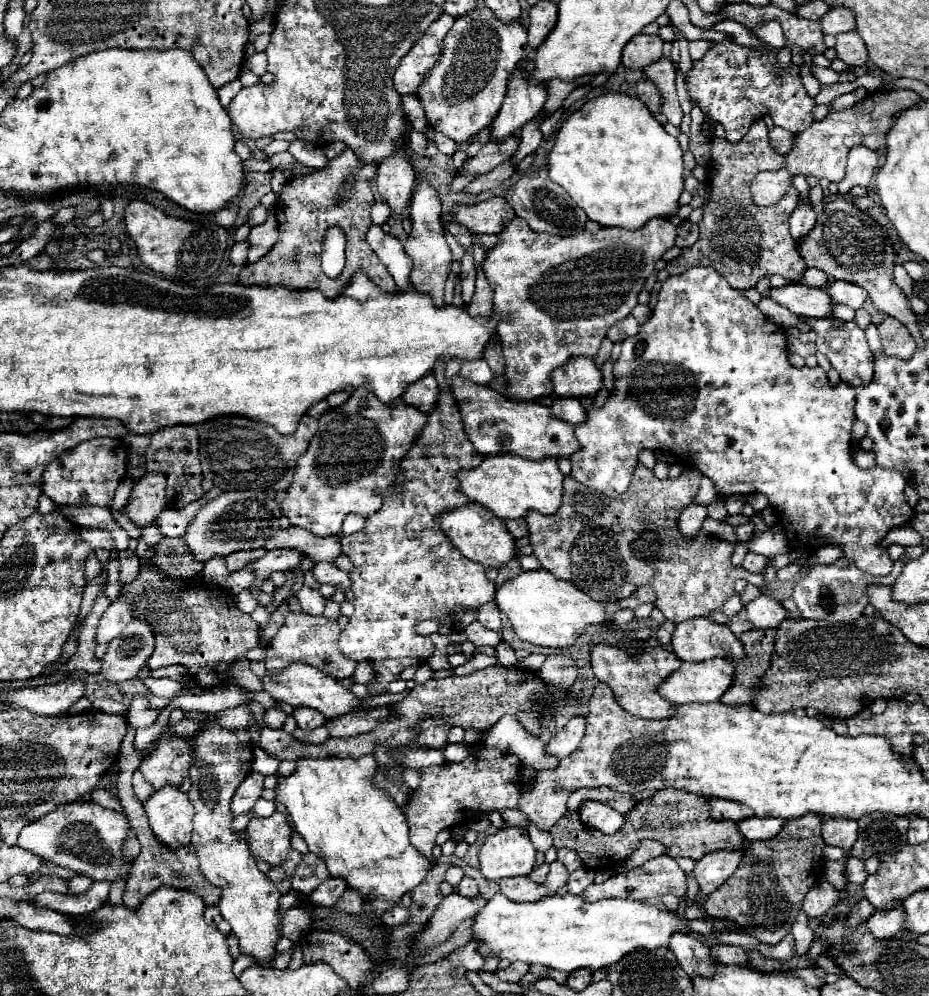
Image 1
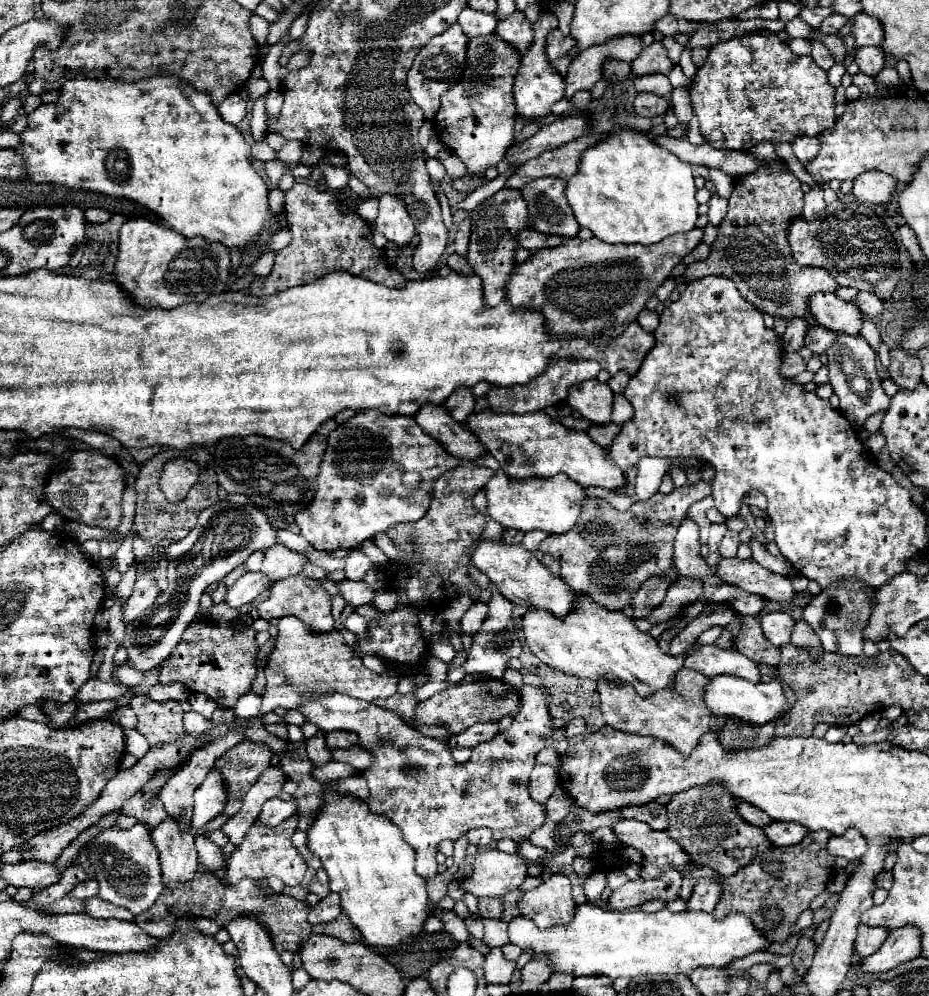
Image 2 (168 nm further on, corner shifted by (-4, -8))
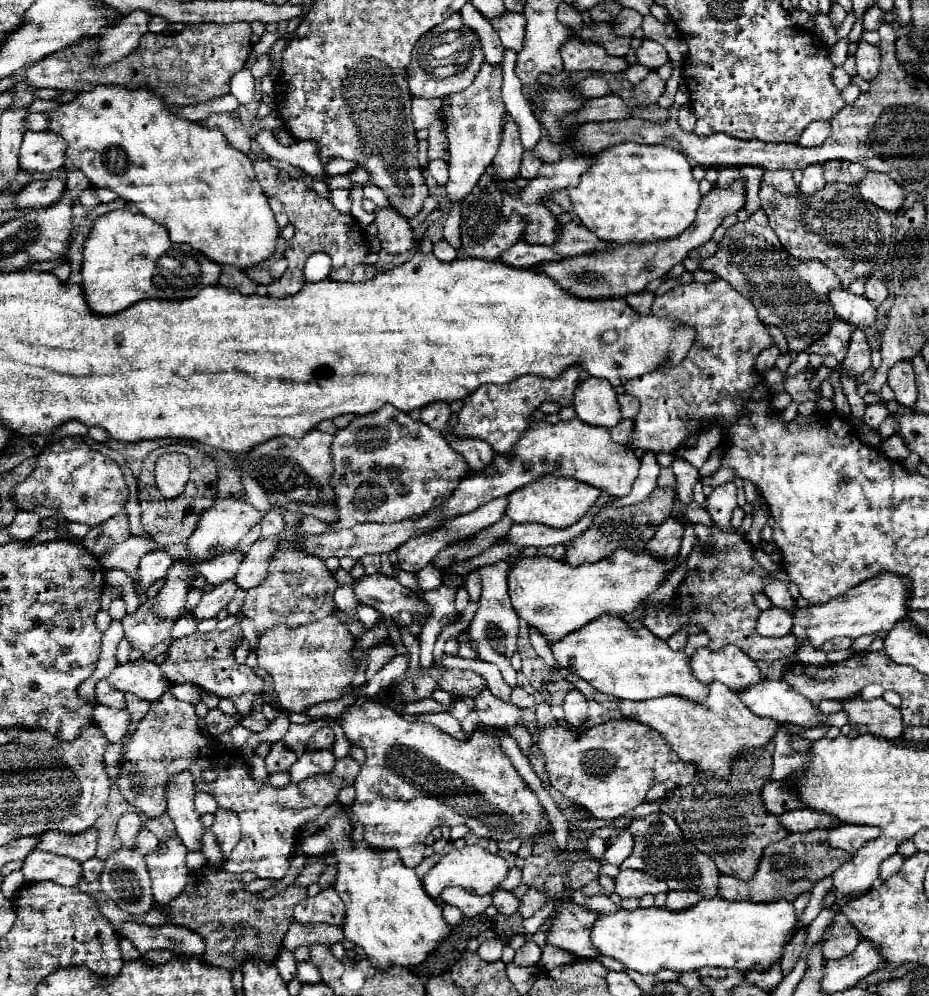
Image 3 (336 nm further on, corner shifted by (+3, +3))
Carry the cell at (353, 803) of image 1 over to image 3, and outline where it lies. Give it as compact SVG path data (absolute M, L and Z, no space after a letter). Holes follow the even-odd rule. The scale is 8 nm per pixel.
M348 809L336 813L328 827L302 841L300 851L310 857L322 853L328 845L334 845L338 863L334 889L346 905L344 937L350 943L360 945L376 969L386 971L390 967L420 965L452 933L452 927L444 921L442 907L422 889L416 871L408 869L394 851L374 851L366 841L352 841L348 813Z

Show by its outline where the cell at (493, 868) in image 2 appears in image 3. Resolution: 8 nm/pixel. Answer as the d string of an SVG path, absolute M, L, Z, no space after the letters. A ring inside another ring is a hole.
M466 845L466 847L460 847L460 849L450 849L422 879L422 885L424 885L424 891L436 899L440 897L442 889L446 887L462 887L474 895L488 895L492 893L506 877L508 873L508 863L506 859L482 849L480 845Z

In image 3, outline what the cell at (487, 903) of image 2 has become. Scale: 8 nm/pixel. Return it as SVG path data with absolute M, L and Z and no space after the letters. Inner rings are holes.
M494 891L492 899L494 899L494 907L500 911L500 915L510 917L510 915L518 913L520 899L514 893L510 893L510 891Z

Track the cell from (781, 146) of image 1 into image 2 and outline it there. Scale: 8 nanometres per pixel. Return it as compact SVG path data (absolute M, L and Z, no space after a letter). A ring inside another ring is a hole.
M799 136L797 140L793 140L791 148L793 148L793 154L797 156L797 160L801 162L801 166L807 166L819 152L817 138L809 138L809 136Z

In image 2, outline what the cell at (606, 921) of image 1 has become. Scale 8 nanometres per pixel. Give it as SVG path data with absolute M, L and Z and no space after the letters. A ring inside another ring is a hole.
M579 904L575 906L573 918L567 924L553 924L545 930L537 928L533 920L525 916L515 916L509 922L509 940L511 944L519 946L523 952L531 950L533 960L543 960L551 966L555 974L567 972L571 976L595 976L603 974L611 980L615 978L635 978L641 974L685 974L689 976L693 968L697 966L715 966L723 968L725 964L733 962L735 958L743 958L751 952L765 950L771 942L761 938L761 934L753 928L747 916L733 914L725 920L715 920L711 914L705 912L681 912L673 914L669 910L659 912L643 912L643 910L627 910L627 912L615 912L615 910L603 910L595 904Z

